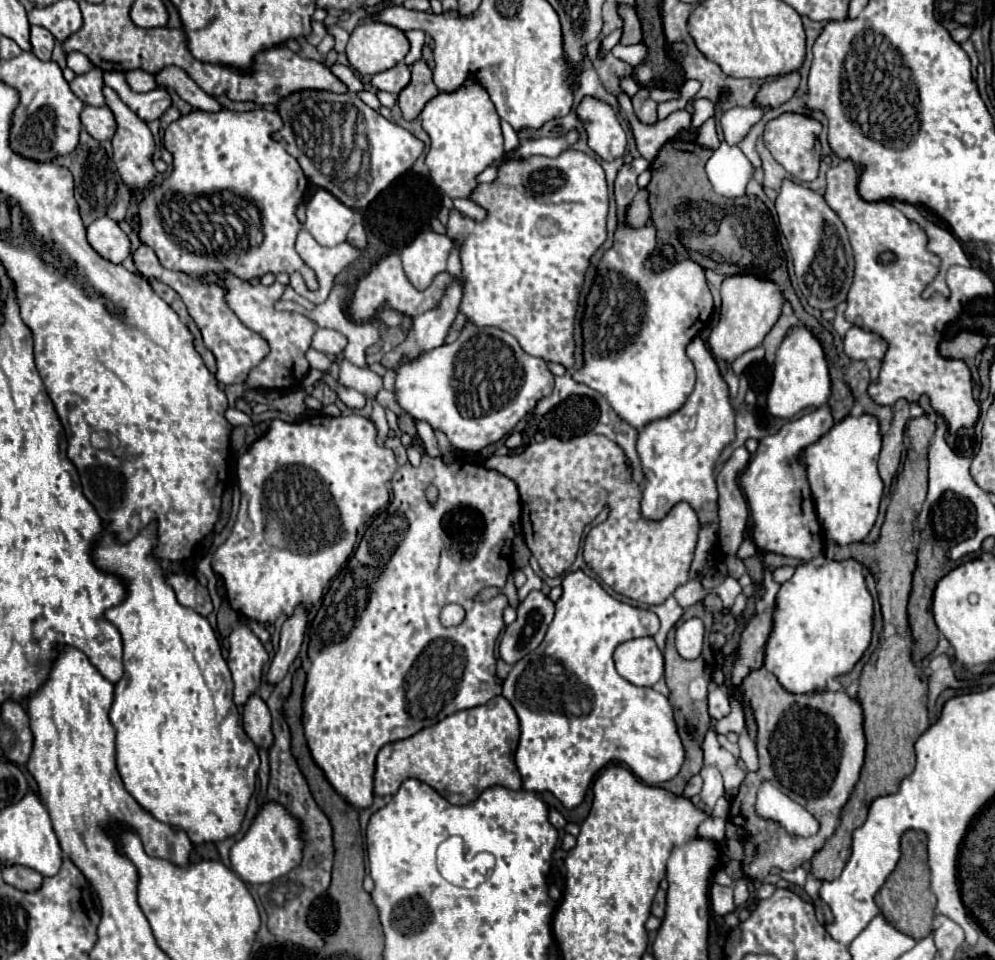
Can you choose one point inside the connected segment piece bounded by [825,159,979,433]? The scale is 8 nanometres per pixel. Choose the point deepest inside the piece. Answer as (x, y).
(892, 265)

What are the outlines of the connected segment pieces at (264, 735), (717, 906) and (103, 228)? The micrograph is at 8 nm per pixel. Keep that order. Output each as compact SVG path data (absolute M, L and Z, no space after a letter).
M253 693L245 703L243 729L257 747L263 747L263 749L271 747L271 741L273 741L271 715L265 701L257 693Z
M713 883L709 890L709 901L712 912L719 915L719 917L737 911L731 887L723 887L723 885Z
M109 217L93 221L87 227L87 239L91 247L111 263L121 263L131 253L129 237L121 231L119 223Z

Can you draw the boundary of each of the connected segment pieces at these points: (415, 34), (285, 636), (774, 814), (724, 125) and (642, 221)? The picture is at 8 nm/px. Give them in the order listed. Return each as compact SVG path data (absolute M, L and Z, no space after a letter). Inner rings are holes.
M407 31L405 35L407 35L407 41L411 45L411 51L407 53L405 63L411 65L411 63L415 63L421 57L421 49L425 45L425 33L423 31Z
M303 607L295 609L295 613L283 623L281 629L281 641L279 641L279 649L271 661L271 667L267 671L267 683L269 685L277 685L289 671L291 663L295 661L301 643L303 643L303 635L307 629L307 611Z
M763 781L759 785L755 813L765 819L781 825L789 835L809 837L819 829L819 821L805 811L799 803L791 801L783 791L779 791L771 781Z
M735 107L735 109L729 109L721 115L719 123L721 123L721 129L725 133L725 141L729 145L737 145L747 133L749 129L763 117L765 109L763 107Z
M639 189L639 193L635 195L633 203L629 205L627 213L625 213L625 223L633 229L643 227L649 223L649 205L647 205L647 189Z

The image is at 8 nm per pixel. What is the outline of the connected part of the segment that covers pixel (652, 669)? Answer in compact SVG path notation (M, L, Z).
M651 637L619 645L615 651L615 665L619 675L633 685L651 687L663 677L663 653Z

